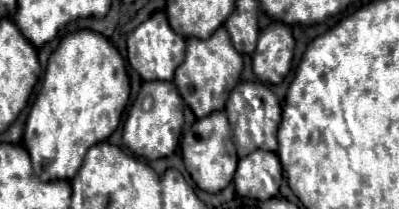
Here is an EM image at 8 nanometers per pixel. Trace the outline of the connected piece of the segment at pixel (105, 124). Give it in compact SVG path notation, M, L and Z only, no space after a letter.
M81 29L65 35L59 47L49 57L41 91L29 109L23 133L23 145L31 155L33 169L39 175L39 179L41 181L73 179L83 163L87 149L99 141L107 141L107 137L117 129L129 101L129 91L131 87L125 63L119 51L109 43L105 35L91 29Z

